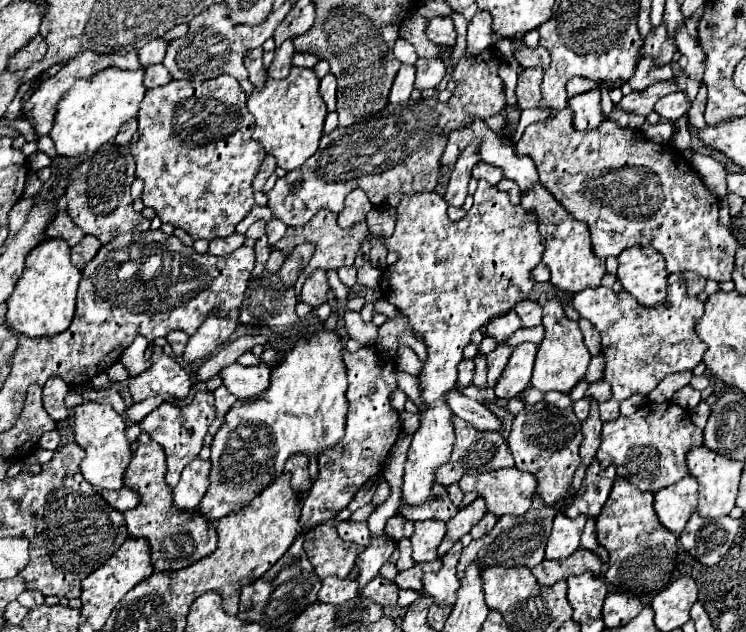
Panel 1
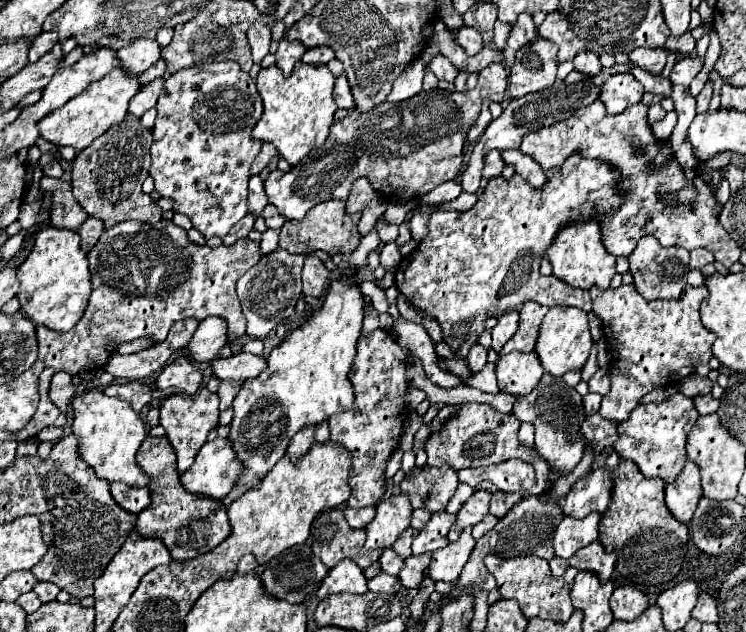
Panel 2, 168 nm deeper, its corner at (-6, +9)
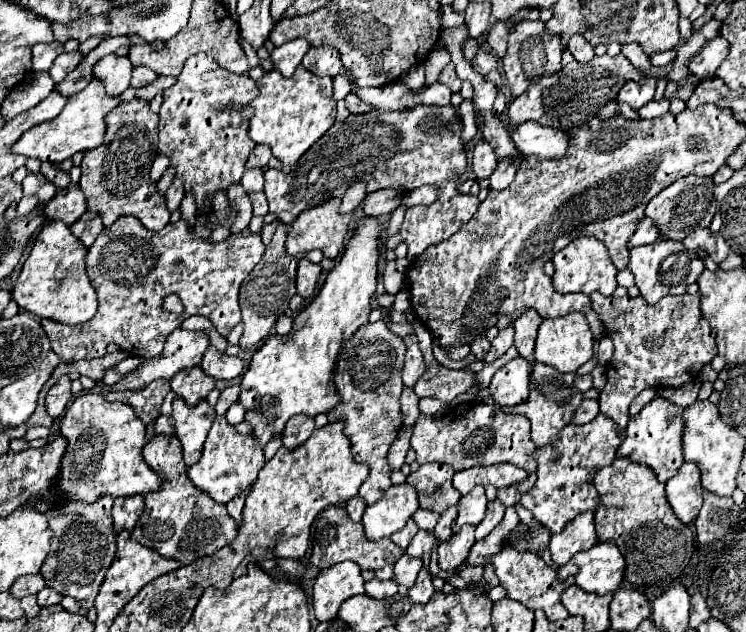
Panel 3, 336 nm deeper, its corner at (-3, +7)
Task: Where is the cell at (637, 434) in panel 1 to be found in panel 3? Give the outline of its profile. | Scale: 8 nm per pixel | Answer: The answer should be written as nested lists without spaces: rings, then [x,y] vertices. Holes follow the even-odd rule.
[[[656,397],[654,401],[650,401],[646,407],[642,407],[642,411],[638,415],[630,417],[628,427],[626,427],[626,439],[618,447],[616,457],[628,457],[640,465],[652,467],[658,481],[666,483],[668,479],[672,479],[672,475],[684,463],[684,457],[682,457],[682,431],[684,431],[682,413],[684,413],[684,409],[670,403],[668,399]]]

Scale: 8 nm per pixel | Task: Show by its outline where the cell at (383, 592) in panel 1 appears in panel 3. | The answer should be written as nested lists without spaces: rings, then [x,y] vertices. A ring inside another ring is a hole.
[[[372,579],[366,585],[366,595],[374,597],[374,599],[384,599],[384,597],[392,597],[398,593],[398,585],[394,581],[380,581],[380,579]]]

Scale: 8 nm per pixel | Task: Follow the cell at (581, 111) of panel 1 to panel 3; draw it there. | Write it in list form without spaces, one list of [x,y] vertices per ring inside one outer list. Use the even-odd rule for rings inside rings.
[[[648,77],[646,83],[628,81],[628,83],[624,83],[624,87],[620,89],[616,101],[618,101],[618,103],[626,103],[626,105],[630,105],[632,109],[640,109],[644,103],[648,103],[648,101],[654,99],[654,89],[656,89],[656,79],[654,79],[654,77]]]

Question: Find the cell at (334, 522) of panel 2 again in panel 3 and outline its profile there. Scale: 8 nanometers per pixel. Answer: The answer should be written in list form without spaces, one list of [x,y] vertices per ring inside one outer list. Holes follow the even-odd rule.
[[[340,505],[328,507],[326,511],[322,511],[318,515],[318,519],[314,521],[314,529],[312,529],[312,565],[316,565],[318,569],[324,567],[332,567],[340,561],[354,561],[360,565],[360,569],[380,569],[388,563],[396,563],[400,559],[404,551],[400,547],[396,547],[388,537],[380,539],[380,541],[370,541],[364,535],[362,523],[354,523],[346,509]]]

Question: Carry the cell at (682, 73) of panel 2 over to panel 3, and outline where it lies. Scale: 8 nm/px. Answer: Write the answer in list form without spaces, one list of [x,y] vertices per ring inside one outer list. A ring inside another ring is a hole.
[[[718,35],[716,39],[708,41],[700,53],[696,53],[690,59],[688,71],[698,79],[712,77],[714,71],[718,69],[718,65],[724,61],[726,53],[728,53],[728,41],[724,41],[724,37]]]

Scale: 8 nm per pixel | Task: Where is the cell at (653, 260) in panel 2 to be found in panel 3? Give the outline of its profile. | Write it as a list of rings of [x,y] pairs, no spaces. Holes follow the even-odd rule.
[[[660,241],[652,245],[632,247],[628,269],[636,277],[636,287],[646,303],[658,303],[664,295],[684,295],[686,287],[696,283],[700,273],[704,271],[704,263],[696,259],[694,251],[688,251],[680,241]]]

